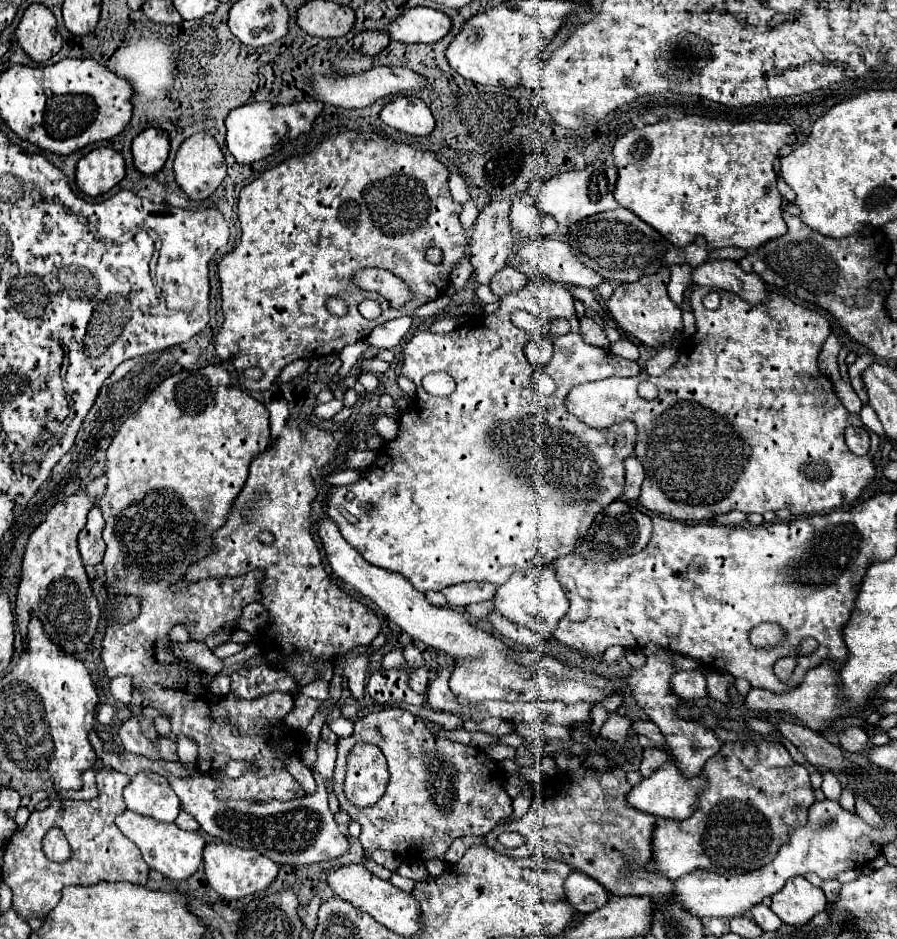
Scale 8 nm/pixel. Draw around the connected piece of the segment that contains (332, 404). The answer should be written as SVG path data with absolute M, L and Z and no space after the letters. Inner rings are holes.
M330 400L330 402L326 402L326 404L318 404L318 406L316 406L316 416L318 416L318 418L332 418L332 416L336 416L342 408L344 408L344 402L342 402L342 400Z

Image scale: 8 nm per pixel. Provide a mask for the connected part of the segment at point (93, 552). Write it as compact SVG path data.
M94 506L88 512L88 522L86 522L86 526L78 538L78 548L80 548L84 564L98 566L102 562L102 558L104 558L102 532L104 532L104 518L100 514L100 508Z

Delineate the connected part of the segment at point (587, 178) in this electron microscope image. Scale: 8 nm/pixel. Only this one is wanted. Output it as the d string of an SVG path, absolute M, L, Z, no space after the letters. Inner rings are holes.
M594 160L588 164L584 170L568 170L562 172L548 182L544 182L540 194L538 194L538 208L546 214L552 214L560 228L568 228L570 224L590 216L598 214L604 210L614 210L618 206L614 198L616 190L616 180L618 180L618 168L612 162L606 160Z

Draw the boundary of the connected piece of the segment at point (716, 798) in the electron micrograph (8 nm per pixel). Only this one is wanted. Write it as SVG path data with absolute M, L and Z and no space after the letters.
M728 742L702 770L708 774L708 790L704 790L696 812L686 820L660 818L660 822L656 822L654 860L650 862L650 870L658 870L670 880L678 880L694 870L744 874L762 868L772 862L778 848L788 842L788 830L806 824L808 808L816 800L806 766L796 764L780 742Z

